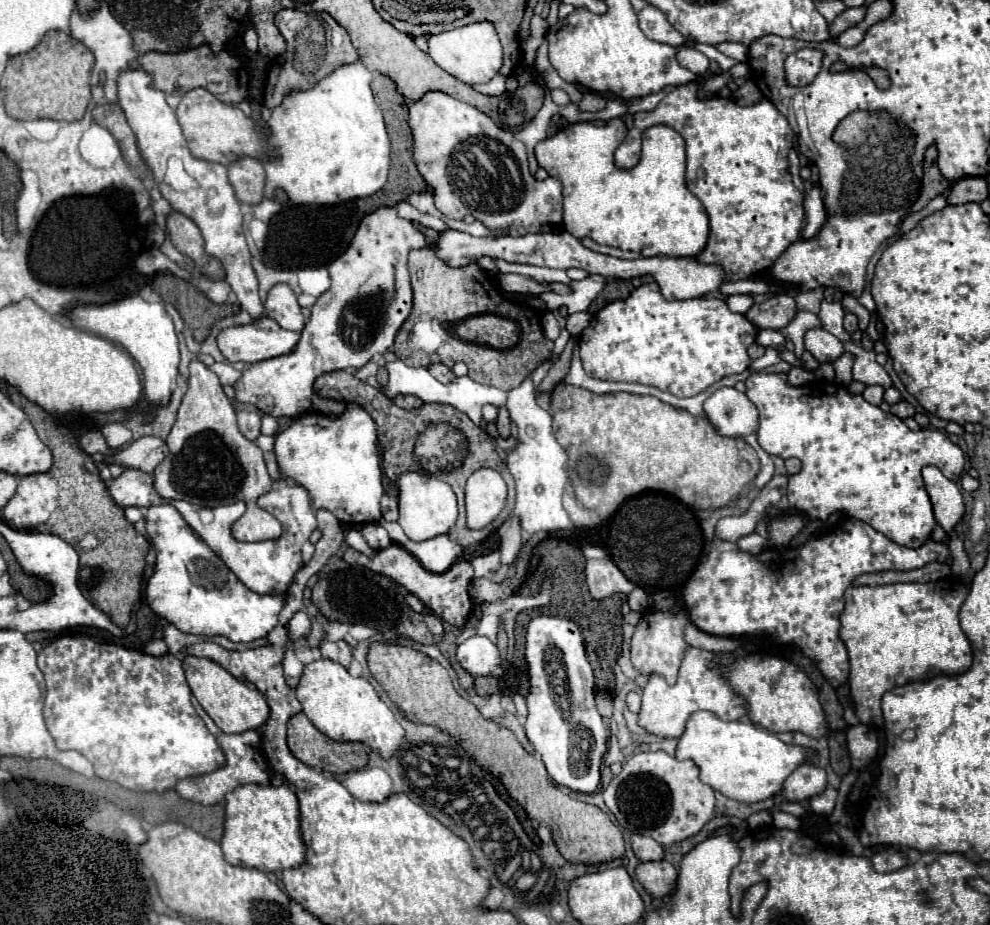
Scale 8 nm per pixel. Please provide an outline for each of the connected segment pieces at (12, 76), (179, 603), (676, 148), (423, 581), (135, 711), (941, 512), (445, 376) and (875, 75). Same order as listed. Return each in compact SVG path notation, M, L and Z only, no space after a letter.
M49 31L37 47L9 61L1 79L7 113L15 119L83 119L91 101L89 79L93 63L95 57L83 47L83 43L71 39L71 35L63 31Z
M155 505L147 509L147 535L157 551L153 575L147 579L147 605L171 625L191 635L221 635L231 641L249 643L277 625L277 615L283 607L281 595L257 595L249 591L229 571L223 561L197 537L173 505Z
M611 119L607 125L575 123L549 139L543 139L535 147L539 165L555 179L563 183L563 225L565 231L577 239L591 237L601 245L635 251L641 257L697 257L709 239L709 217L701 201L685 185L685 141L683 137L667 127L649 127L649 139L643 139L643 153L639 165L629 171L617 169L613 153L627 135L627 127L621 119Z
M397 543L389 545L387 549L379 549L373 557L367 557L351 547L345 549L343 559L349 565L361 565L367 567L375 573L387 575L393 581L397 581L401 587L405 587L409 593L413 593L415 597L419 597L437 617L441 617L443 621L455 625L455 627L463 627L469 611L471 611L471 597L469 597L469 583L473 579L473 567L467 559L457 559L445 573L431 573L427 569L423 569L423 565L403 547L399 547Z
M73 634L59 636L41 649L37 661L47 681L43 713L49 733L59 749L83 753L93 763L97 777L115 781L131 791L163 793L175 789L181 779L191 779L223 767L223 749L191 705L191 689L185 681L181 661L175 655L153 657L143 651L97 643L86 635Z
M927 465L923 467L923 481L927 487L927 493L931 497L933 503L933 513L935 513L935 521L945 529L945 533L949 535L953 531L953 527L961 521L961 517L965 515L965 503L961 497L959 487L947 479L937 467Z
M433 363L433 365L427 367L427 371L429 371L435 379L439 379L439 381L443 381L443 383L449 383L449 381L455 379L453 371L451 371L447 365L443 365L443 363Z
M869 67L869 69L865 69L865 73L873 79L873 83L875 83L879 89L887 89L887 87L891 85L889 75L887 75L887 71L885 71L885 69L879 69L879 67Z

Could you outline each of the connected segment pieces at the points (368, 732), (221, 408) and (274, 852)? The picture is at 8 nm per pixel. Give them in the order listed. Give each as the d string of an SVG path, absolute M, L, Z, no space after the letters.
M329 659L305 665L303 677L295 691L297 699L303 705L303 713L329 739L365 743L383 759L389 759L399 749L405 735L401 723L395 719L393 711L379 699L373 685L363 677L349 675L343 665Z
M197 359L191 361L189 375L189 389L183 395L177 421L167 437L167 447L173 457L167 457L153 471L155 491L163 499L183 499L209 509L243 501L247 509L231 529L233 539L277 539L281 535L281 523L271 513L257 507L257 497L271 491L271 477L265 469L263 451L245 435L241 435L235 421L235 409L225 397L217 375Z
M241 785L227 795L225 811L227 817L221 849L231 865L275 873L305 863L305 843L299 827L299 803L289 785Z

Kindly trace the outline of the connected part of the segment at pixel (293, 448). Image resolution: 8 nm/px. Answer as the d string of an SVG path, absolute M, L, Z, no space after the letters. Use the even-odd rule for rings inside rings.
M347 405L347 411L335 419L319 413L307 413L295 419L285 431L275 437L275 455L281 475L293 479L309 491L313 509L327 509L341 523L377 523L381 519L379 501L383 495L383 473L379 467L377 429L375 421L363 407Z

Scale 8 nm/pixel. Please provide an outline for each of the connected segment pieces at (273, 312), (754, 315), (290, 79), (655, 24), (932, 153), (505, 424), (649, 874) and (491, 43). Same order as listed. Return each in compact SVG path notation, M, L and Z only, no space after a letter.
M279 283L269 291L267 317L289 331L301 331L305 325L297 297L285 283Z
M773 295L761 305L753 305L747 311L747 319L757 329L783 329L795 317L795 299L791 295Z
M283 9L275 15L275 25L279 27L281 35L287 41L287 53L271 67L269 81L265 89L265 107L275 109L283 101L283 97L291 91L305 91L315 87L323 77L331 71L339 69L341 65L355 63L359 59L357 49L351 45L347 31L335 23L333 17L327 13L303 13L297 9Z
M647 5L645 9L641 9L637 13L637 19L639 19L639 27L641 31L651 39L651 41L657 41L657 43L667 43L667 45L673 45L673 47L681 47L687 39L667 21L667 17L653 5Z
M931 145L927 151L925 151L925 163L923 163L925 167L925 175L923 175L923 191L921 191L921 197L919 197L919 201L911 207L911 211L919 211L919 209L923 209L931 199L935 199L937 195L941 195L947 187L951 189L953 185L955 185L955 181L947 181L943 175L941 175L941 171L939 171L939 167L937 167L937 147L935 145Z
M505 407L498 410L498 418L496 421L499 436L503 439L507 439L510 435L510 418L509 412Z
M651 861L637 867L639 883L657 899L667 897L675 889L677 869L669 861Z
M483 21L483 23L471 23L459 29L451 29L439 35L431 35L429 57L459 81L467 85L475 85L475 83L487 83L495 77L495 73L501 69L503 63L501 61L503 49L495 33L495 27L489 21Z

